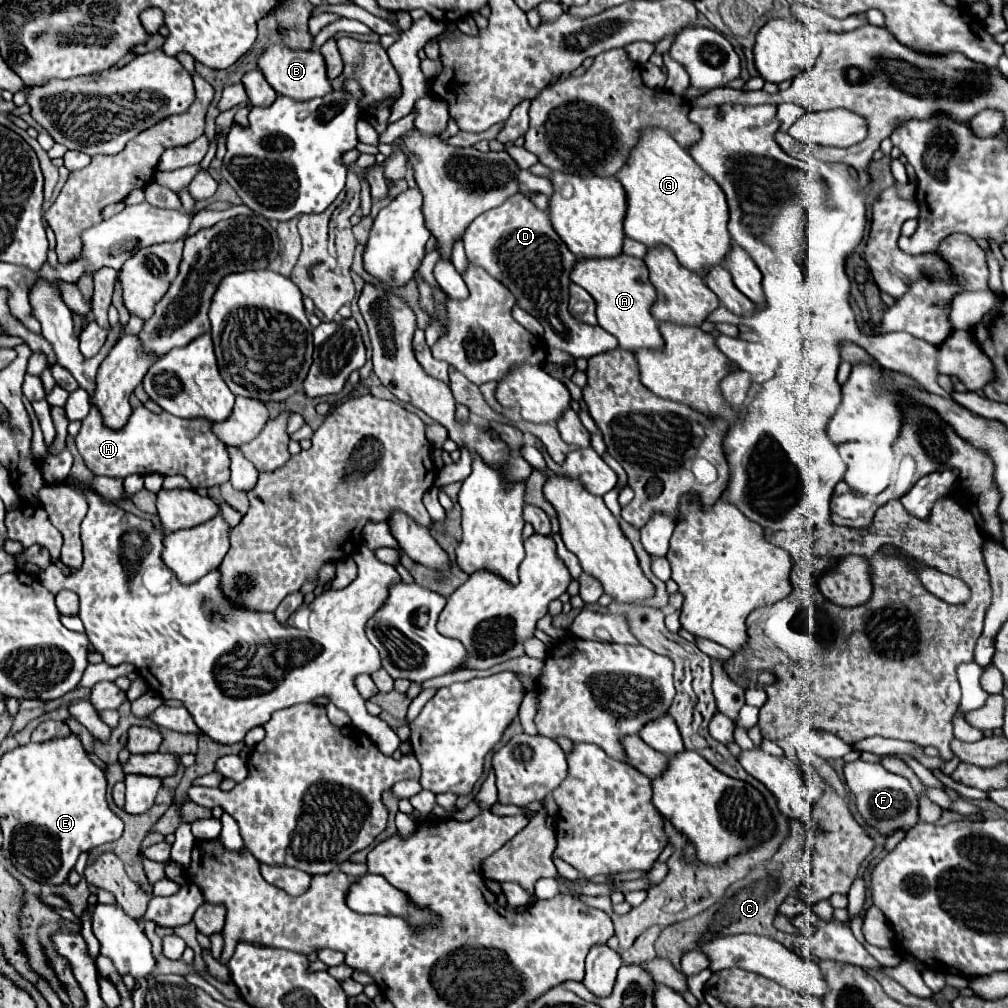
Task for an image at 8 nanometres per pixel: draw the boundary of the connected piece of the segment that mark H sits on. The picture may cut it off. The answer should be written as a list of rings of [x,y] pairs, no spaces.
[[[91,405],[89,415],[83,419],[83,427],[75,437],[77,449],[85,459],[87,467],[95,475],[107,477],[127,477],[131,473],[159,473],[159,475],[183,475],[197,487],[213,487],[229,481],[229,451],[223,441],[219,441],[211,431],[211,421],[207,419],[179,419],[171,413],[151,413],[145,407],[133,409],[127,425],[123,429],[109,429],[103,425],[103,417]]]

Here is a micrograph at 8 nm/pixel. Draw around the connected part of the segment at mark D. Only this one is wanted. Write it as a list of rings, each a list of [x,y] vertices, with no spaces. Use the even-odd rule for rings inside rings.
[[[515,193],[501,207],[479,215],[463,235],[469,263],[483,267],[491,277],[505,285],[517,299],[517,305],[531,313],[545,327],[545,343],[577,357],[593,357],[615,349],[617,341],[599,325],[583,325],[569,311],[567,297],[571,271],[577,257],[567,249],[563,239],[553,231],[551,217],[539,211],[523,193]]]

